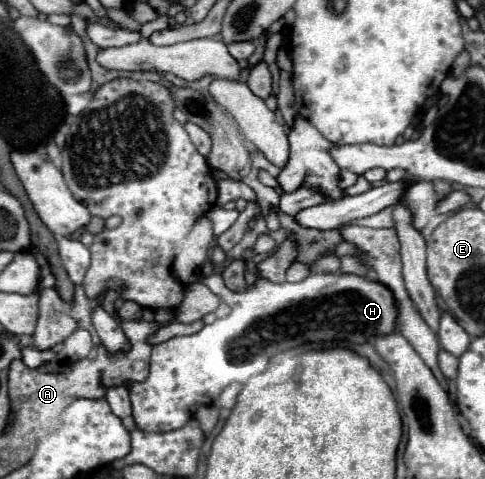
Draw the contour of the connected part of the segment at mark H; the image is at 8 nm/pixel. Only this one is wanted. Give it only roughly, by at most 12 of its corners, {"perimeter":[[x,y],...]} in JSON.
{"perimeter":[[219,273],[231,313],[153,347],[131,383],[141,431],[181,429],[267,345],[395,331],[391,291],[359,275]]}

